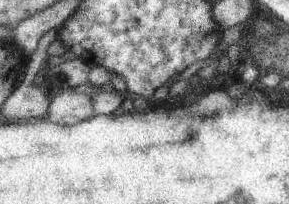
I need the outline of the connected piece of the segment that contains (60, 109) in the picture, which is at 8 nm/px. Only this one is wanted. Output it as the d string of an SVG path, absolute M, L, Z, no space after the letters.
M72 89L54 94L49 99L44 119L50 123L71 126L94 115L91 98Z

